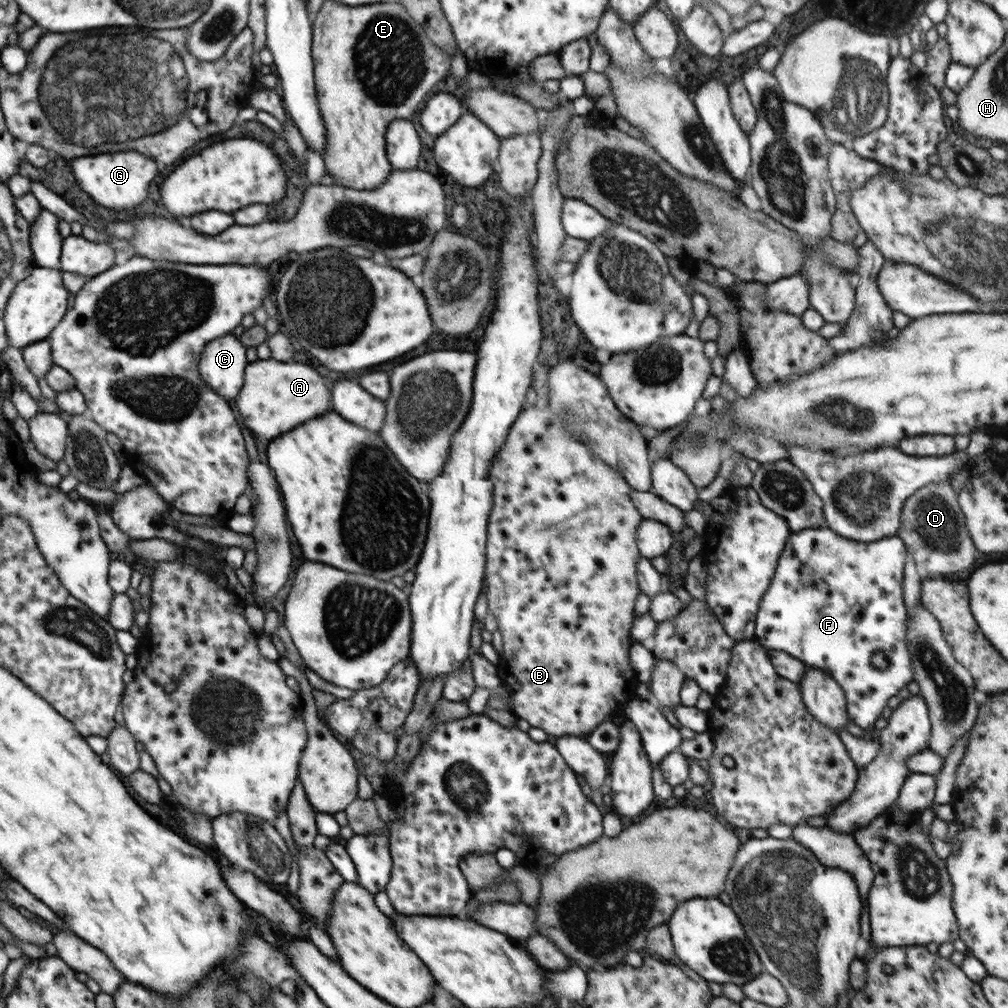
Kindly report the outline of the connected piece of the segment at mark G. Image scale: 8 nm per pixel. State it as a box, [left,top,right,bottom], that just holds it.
[70,152,158,216]

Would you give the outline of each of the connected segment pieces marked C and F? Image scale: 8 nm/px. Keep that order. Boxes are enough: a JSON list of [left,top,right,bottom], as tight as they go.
[[198,333,246,401],[754,527,913,731]]

